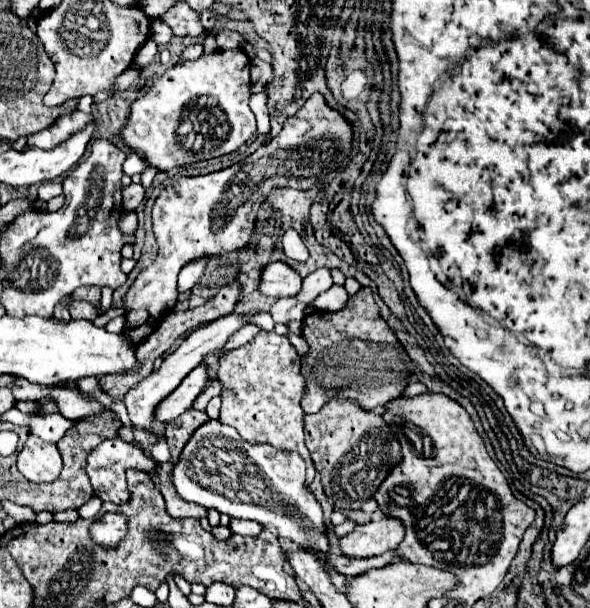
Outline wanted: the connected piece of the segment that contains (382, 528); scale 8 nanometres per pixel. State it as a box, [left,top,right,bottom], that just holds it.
[341,516,405,558]

